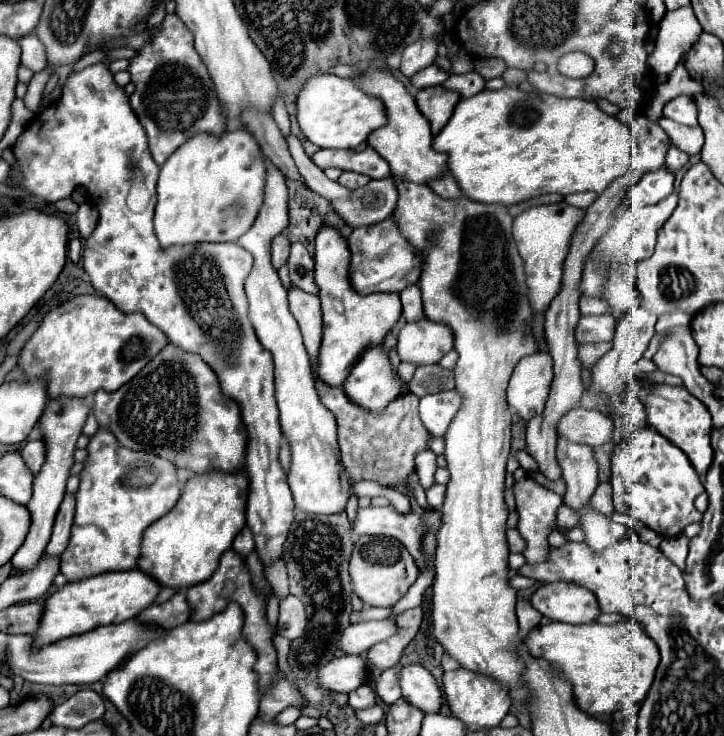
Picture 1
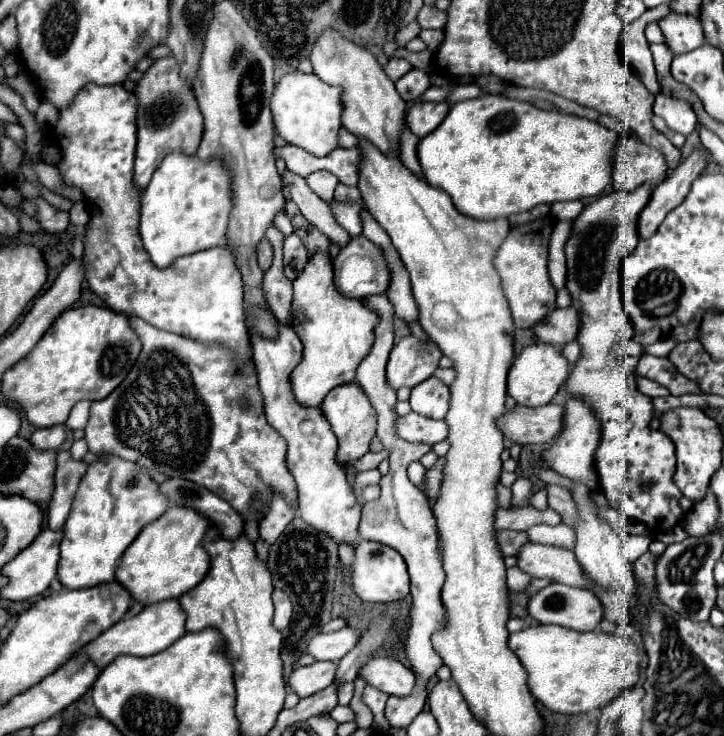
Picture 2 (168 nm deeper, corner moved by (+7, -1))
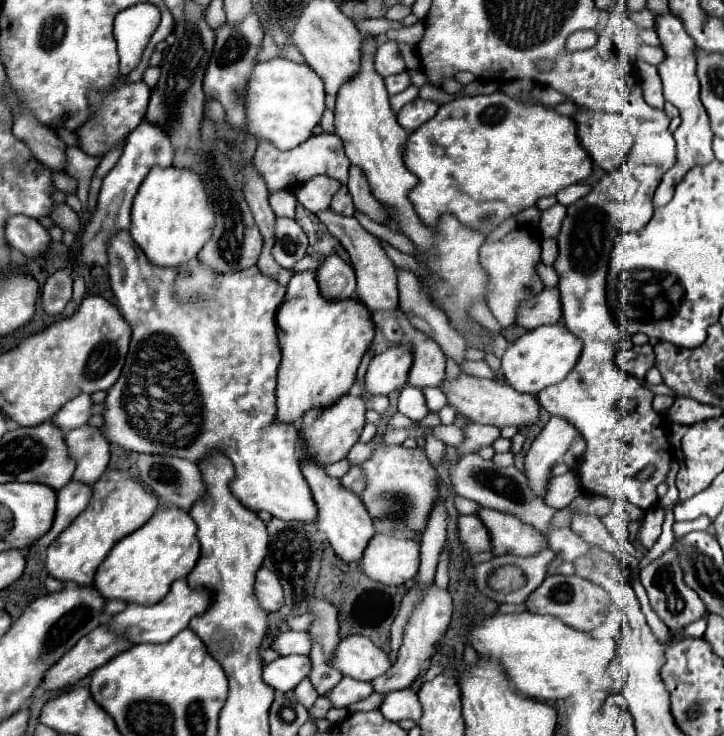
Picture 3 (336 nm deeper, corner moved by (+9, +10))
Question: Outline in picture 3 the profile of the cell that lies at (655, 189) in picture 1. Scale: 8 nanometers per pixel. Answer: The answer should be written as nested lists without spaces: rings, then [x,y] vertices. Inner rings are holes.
[[[579,107],[571,119],[577,123],[577,137],[581,147],[589,153],[595,165],[609,171],[625,163],[633,139],[627,129],[627,121],[621,121],[619,113]]]

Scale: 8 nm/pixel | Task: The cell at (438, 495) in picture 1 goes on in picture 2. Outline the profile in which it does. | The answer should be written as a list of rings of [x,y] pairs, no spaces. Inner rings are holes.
[[[411,462],[409,464],[409,470],[407,470],[407,474],[409,474],[409,480],[423,492],[423,482],[425,482],[425,468],[421,466],[421,462]]]

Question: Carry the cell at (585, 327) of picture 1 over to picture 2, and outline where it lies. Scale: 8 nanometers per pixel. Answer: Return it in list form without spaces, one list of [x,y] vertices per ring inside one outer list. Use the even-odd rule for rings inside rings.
[[[569,306],[565,310],[557,308],[555,312],[551,312],[551,316],[547,316],[547,320],[543,320],[535,326],[535,334],[541,342],[563,348],[565,344],[569,344],[577,338],[579,328],[581,328],[579,312],[573,306]]]

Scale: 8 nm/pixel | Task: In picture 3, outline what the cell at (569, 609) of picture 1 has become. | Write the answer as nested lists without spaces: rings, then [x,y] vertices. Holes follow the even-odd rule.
[[[549,575],[545,581],[529,595],[525,601],[527,611],[541,613],[541,615],[553,615],[561,619],[565,625],[571,625],[577,631],[591,633],[595,627],[603,623],[603,605],[609,605],[609,595],[595,583],[583,579],[583,577],[565,577],[565,575]]]

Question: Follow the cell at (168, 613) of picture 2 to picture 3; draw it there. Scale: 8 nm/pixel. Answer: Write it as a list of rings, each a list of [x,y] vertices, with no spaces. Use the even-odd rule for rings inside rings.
[[[179,579],[171,585],[171,591],[163,601],[155,603],[153,607],[151,605],[141,607],[141,605],[131,603],[125,607],[125,611],[109,619],[109,627],[113,631],[119,631],[121,635],[127,633],[127,639],[133,643],[167,643],[179,631],[183,631],[193,617],[205,613],[211,601],[213,601],[213,595],[209,593],[209,589],[203,589],[203,587],[193,589],[187,585],[187,579]]]

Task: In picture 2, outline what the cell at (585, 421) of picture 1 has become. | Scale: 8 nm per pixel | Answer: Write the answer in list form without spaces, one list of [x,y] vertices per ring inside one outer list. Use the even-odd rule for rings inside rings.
[[[559,404],[543,408],[519,408],[505,412],[499,420],[499,430],[517,444],[551,444],[563,430],[565,410]]]

